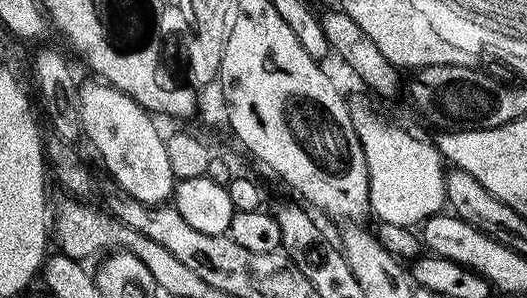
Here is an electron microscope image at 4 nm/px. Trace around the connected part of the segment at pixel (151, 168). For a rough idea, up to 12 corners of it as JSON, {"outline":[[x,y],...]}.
{"outline":[[83,82],[85,138],[125,194],[169,204],[176,180],[151,112]]}

